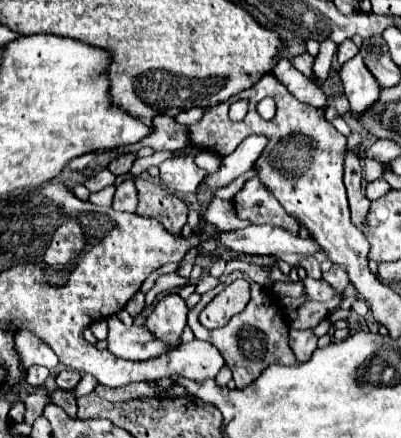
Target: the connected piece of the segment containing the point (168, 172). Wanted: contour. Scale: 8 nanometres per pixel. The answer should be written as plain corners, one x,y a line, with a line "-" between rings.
193,157
167,159
159,165
161,183
177,193
195,193
201,179
207,175
205,169
197,167

